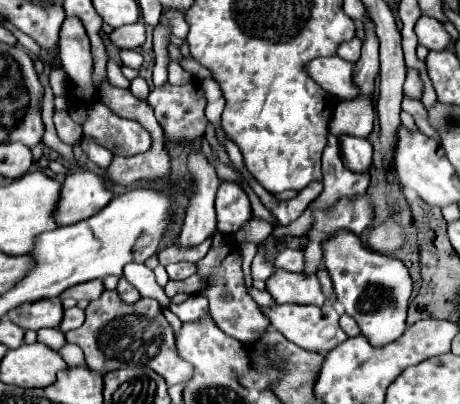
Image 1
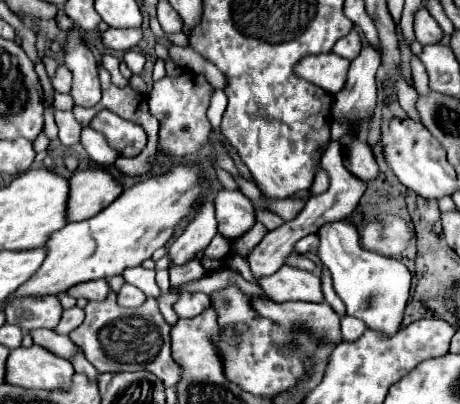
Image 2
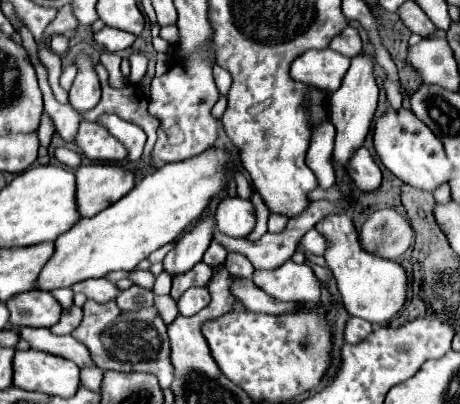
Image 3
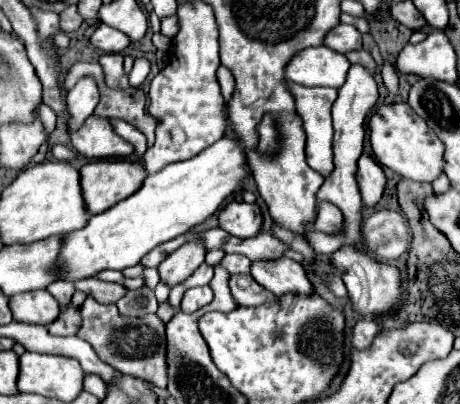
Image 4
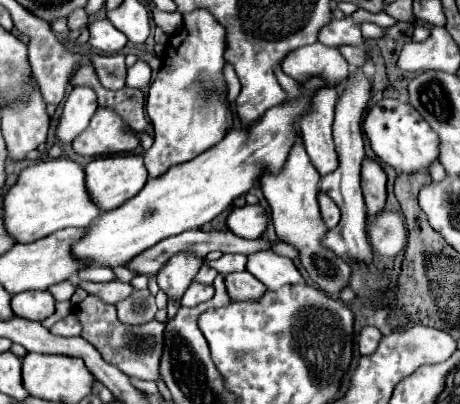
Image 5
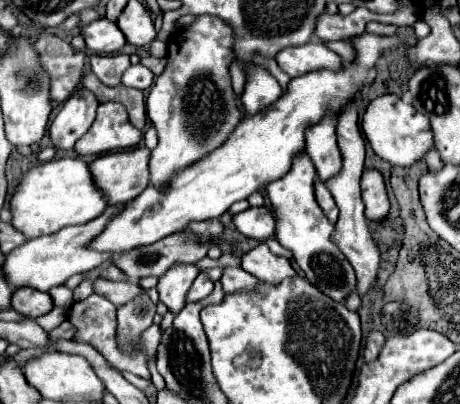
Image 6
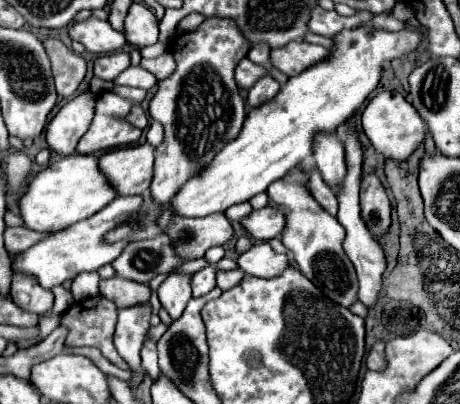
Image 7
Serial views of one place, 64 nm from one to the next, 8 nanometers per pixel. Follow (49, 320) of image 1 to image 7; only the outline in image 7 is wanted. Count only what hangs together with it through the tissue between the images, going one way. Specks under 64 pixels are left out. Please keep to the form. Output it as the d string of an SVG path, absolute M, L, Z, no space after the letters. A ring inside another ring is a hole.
M12 276L12 302L32 314L46 314L48 310L52 310L52 302L54 296L50 290L40 288L40 284L36 284L36 280L32 280L30 276Z

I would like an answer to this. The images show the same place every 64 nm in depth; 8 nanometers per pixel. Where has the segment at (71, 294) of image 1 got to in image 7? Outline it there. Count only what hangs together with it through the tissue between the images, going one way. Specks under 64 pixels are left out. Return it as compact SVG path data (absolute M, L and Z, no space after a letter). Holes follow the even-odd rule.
M114 276L108 280L100 280L100 294L104 294L108 300L112 300L118 308L126 308L126 306L148 300L150 288L146 284Z

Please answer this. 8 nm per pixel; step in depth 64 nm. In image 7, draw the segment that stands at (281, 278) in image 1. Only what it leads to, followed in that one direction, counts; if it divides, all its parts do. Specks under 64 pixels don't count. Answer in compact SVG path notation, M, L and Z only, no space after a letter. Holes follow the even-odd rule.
M258 242L238 258L238 266L248 274L256 278L276 278L280 276L288 266L286 254L276 254L268 242Z

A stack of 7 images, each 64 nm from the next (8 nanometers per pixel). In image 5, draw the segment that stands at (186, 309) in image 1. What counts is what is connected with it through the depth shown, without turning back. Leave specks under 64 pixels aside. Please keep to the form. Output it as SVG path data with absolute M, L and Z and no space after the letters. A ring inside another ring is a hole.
M192 282L190 288L184 292L180 304L186 306L186 308L194 308L194 306L198 306L198 304L202 304L202 302L208 302L212 296L214 296L214 288L212 288L212 286Z

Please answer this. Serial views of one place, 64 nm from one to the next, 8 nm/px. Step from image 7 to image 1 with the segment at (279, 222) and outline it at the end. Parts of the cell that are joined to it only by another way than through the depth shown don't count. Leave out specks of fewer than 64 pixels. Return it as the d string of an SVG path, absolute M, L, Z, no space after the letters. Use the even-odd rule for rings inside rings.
M222 180L216 194L218 230L222 234L234 234L252 216L250 200L244 188L234 180Z

